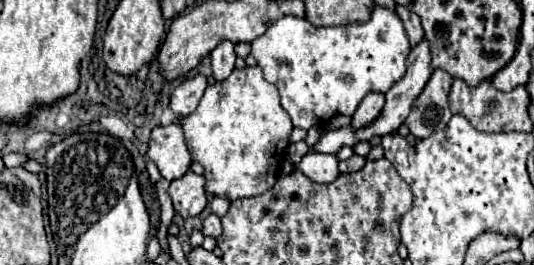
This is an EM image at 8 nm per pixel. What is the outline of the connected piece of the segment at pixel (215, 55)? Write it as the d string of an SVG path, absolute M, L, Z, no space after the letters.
M220 42L212 54L212 74L216 80L224 80L228 78L228 74L232 74L234 70L234 60L236 60L236 54L234 54L234 44L232 42Z

